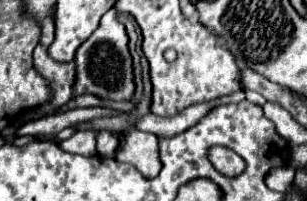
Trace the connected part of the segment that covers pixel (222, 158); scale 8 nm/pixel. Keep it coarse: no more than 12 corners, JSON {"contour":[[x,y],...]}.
{"contour":[[224,147],[210,149],[210,161],[230,177],[244,171],[244,161]]}

